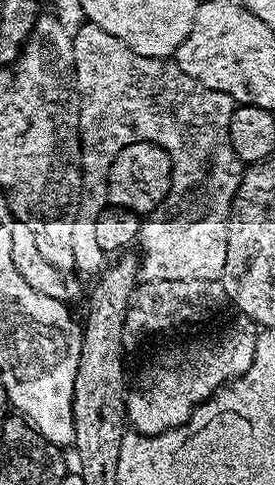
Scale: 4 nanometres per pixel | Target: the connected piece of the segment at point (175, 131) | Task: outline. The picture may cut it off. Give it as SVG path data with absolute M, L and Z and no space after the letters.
M82 23L73 34L74 40L74 88L76 90L76 133L86 133L86 145L114 145L118 141L118 148L123 149L136 143L150 142L152 145L158 145L170 156L170 191L166 197L156 207L158 211L158 221L166 225L166 281L179 281L180 279L208 279L209 281L219 280L224 271L224 255L226 254L226 221L230 217L230 208L234 202L236 191L242 182L244 172L244 163L232 151L230 142L230 120L236 108L235 101L224 91L216 91L212 87L204 87L192 75L188 75L173 60L163 59L161 57L149 57L140 55L136 51L129 49L120 39L108 35L99 25Z

